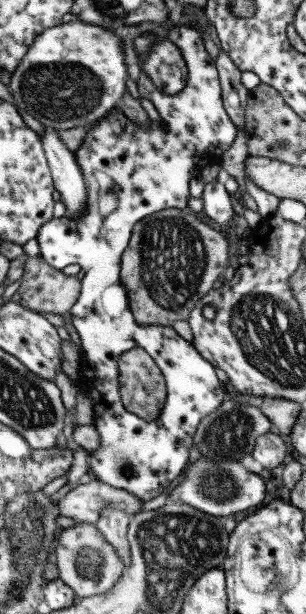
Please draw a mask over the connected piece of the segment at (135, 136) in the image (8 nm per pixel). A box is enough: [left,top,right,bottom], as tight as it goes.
[35,25,237,502]

